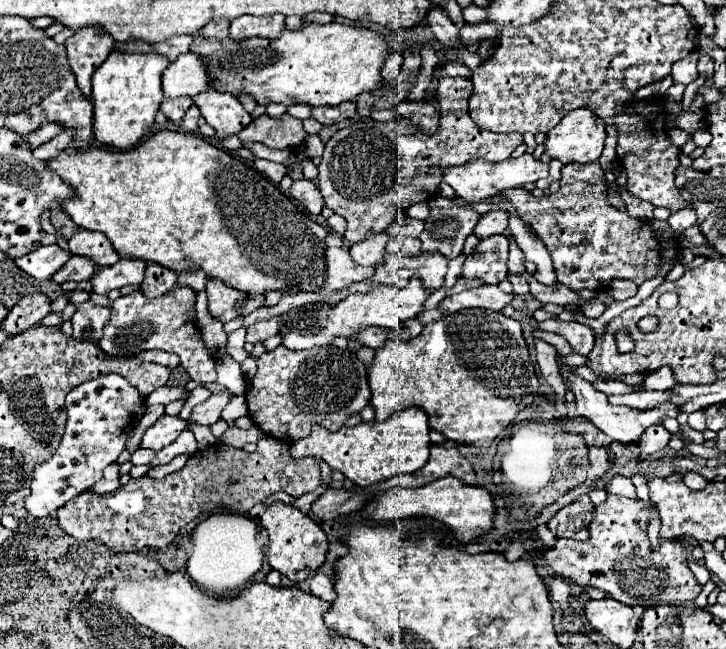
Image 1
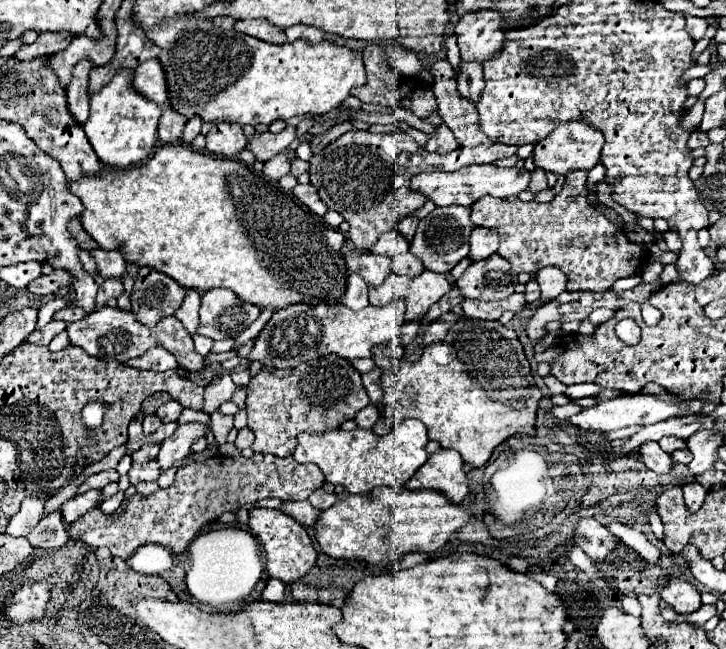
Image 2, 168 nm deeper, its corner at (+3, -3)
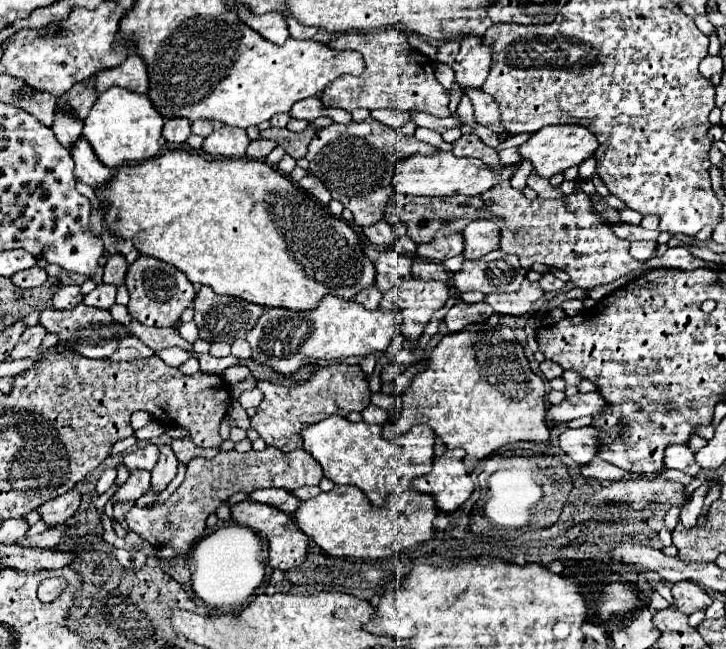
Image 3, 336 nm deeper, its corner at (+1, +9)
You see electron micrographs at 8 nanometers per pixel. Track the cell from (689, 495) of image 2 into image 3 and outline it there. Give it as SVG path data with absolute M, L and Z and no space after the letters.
M704 484L698 490L694 490L690 502L682 506L682 510L680 510L680 524L682 526L686 526L686 528L696 526L696 520L698 520L698 514L700 514L700 508L702 508L702 502L704 502L708 488L710 488L710 484Z

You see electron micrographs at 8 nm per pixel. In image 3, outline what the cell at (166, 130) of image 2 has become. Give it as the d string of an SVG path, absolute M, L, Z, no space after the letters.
M186 118L166 120L164 132L162 132L162 136L166 138L166 142L170 142L170 144L182 144L182 142L188 140L190 134L192 134L192 130L190 130L190 120L186 120Z

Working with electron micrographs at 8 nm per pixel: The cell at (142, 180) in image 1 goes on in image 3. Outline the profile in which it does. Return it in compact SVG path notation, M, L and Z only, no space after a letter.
M166 150L164 154L154 156L154 158L146 160L146 162L120 166L116 170L116 176L104 188L100 188L98 194L102 196L102 200L106 200L110 204L104 210L104 218L106 218L106 226L118 238L132 240L140 254L154 256L154 258L158 258L162 262L168 262L168 264L176 266L178 270L182 270L188 276L188 280L194 286L210 286L218 294L238 296L238 298L244 298L246 302L266 306L266 308L286 308L286 310L296 310L296 312L306 312L306 310L318 308L322 296L326 296L326 294L332 294L332 296L338 296L338 298L344 298L344 300L352 300L356 296L356 292L360 292L362 288L374 286L374 264L366 258L356 232L344 220L336 218L328 210L328 206L314 200L314 196L310 198L306 192L296 188L286 176L282 176L278 170L274 170L266 162L244 160L244 158L206 160L206 158L198 156L198 154L190 154L190 152L184 152L184 150Z

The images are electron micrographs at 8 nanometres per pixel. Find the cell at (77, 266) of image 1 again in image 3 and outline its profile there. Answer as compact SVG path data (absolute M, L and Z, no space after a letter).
M34 266L34 268L28 268L28 270L16 272L10 280L18 288L36 288L36 286L42 286L48 280L48 274L46 274L44 268Z

